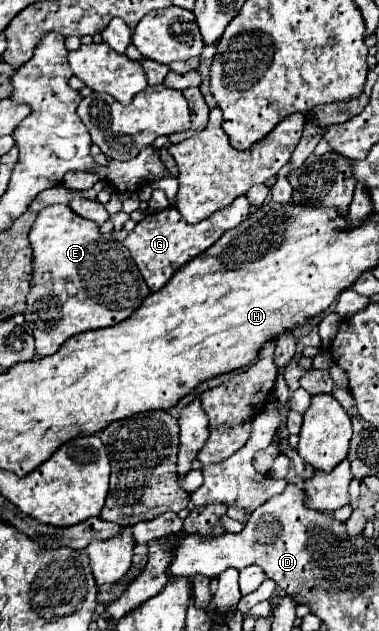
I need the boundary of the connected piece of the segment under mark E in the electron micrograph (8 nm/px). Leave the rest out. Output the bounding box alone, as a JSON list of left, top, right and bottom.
[25,205,151,357]

